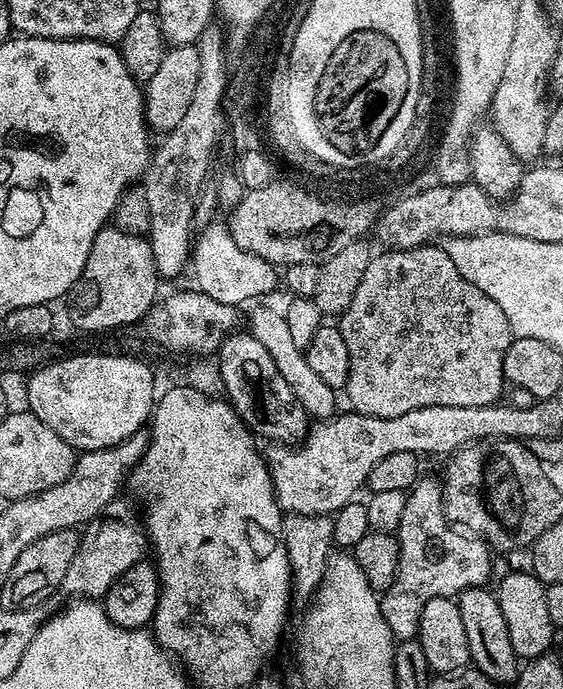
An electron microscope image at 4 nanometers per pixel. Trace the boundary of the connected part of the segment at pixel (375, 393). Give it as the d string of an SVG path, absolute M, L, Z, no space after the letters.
M439 246L422 248L397 248L384 250L384 253L373 255L370 266L366 266L366 274L362 274L362 282L358 282L358 290L354 290L354 298L344 315L339 317L338 327L342 338L346 338L346 351L350 354L350 374L346 385L348 392L347 407L353 412L374 418L398 418L398 414L407 414L410 410L422 410L426 406L490 406L501 399L506 389L504 378L504 359L506 350L514 339L510 323L502 309L494 299L478 290L458 274L457 267L450 262L450 257Z

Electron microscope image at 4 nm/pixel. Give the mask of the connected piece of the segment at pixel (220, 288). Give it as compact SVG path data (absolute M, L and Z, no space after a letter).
M213 222L199 233L195 239L190 257L190 272L196 275L195 287L209 294L228 294L224 292L260 292L268 280L277 279L278 272L273 265L266 263L249 252L243 252L234 242L223 223Z

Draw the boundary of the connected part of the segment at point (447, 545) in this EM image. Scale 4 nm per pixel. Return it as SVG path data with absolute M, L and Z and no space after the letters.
M439 479L416 481L406 495L406 511L402 513L402 522L394 535L400 544L396 581L380 596L380 609L386 626L390 626L397 641L414 640L420 611L430 598L456 598L468 588L489 583L493 553L483 539L457 530L448 519L444 512L444 489Z

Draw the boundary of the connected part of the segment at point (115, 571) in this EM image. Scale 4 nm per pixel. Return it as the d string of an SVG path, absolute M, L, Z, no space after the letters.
M123 498L111 500L79 533L80 545L74 554L74 562L62 578L59 595L68 598L103 598L110 586L126 570L136 567L145 559L149 547L148 537L138 519L138 512L131 508Z

